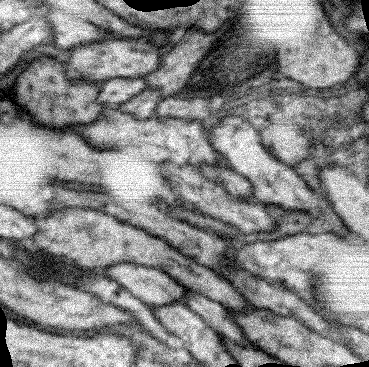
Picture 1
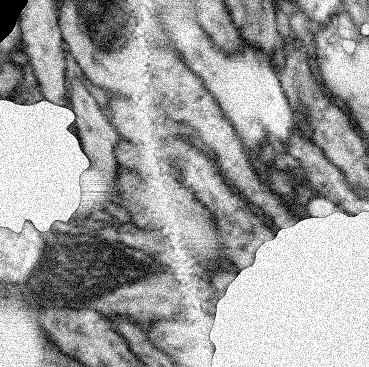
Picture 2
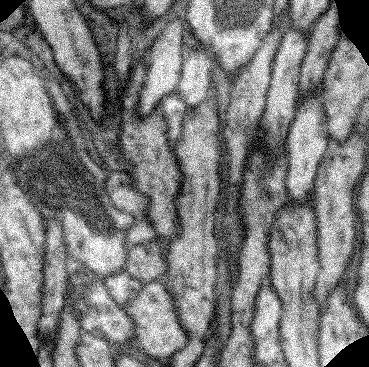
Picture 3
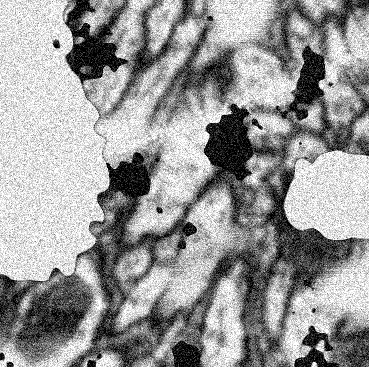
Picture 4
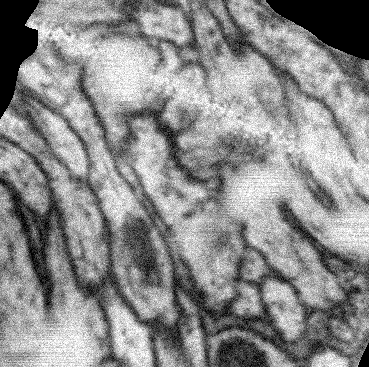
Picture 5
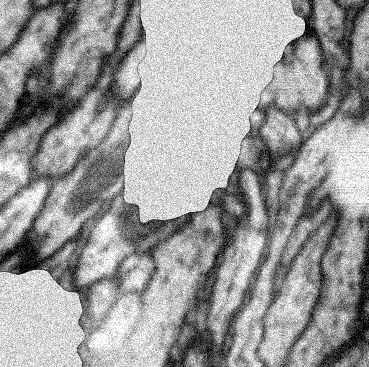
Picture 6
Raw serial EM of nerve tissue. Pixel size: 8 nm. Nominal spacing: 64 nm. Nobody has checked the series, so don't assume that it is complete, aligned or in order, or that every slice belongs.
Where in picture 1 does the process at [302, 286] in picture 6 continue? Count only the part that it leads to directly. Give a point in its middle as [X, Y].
[310, 52]

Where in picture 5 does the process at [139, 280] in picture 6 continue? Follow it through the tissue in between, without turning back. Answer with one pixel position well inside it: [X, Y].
[255, 267]

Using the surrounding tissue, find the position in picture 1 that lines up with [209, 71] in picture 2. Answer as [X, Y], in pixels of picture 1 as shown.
[214, 284]

